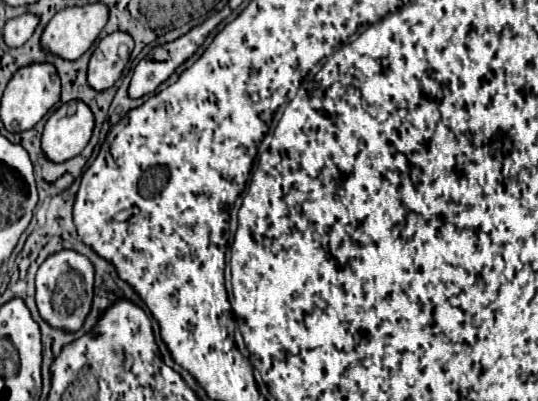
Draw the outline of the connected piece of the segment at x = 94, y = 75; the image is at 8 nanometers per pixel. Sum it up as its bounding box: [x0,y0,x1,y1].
[87,31,133,91]

